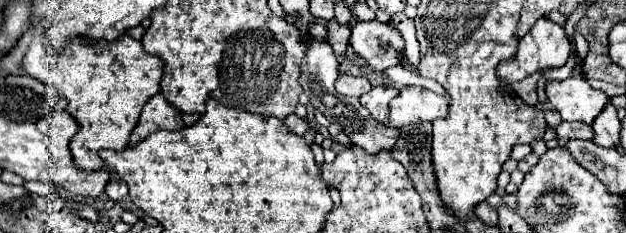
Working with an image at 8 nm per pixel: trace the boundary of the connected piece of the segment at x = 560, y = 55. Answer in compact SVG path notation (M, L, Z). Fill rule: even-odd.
M542 17L534 23L534 27L520 39L520 45L518 45L518 53L512 57L512 59L506 59L502 61L496 71L498 71L498 77L502 77L504 81L508 83L516 83L516 81L522 81L524 77L540 71L540 69L546 69L546 67L562 67L568 59L568 55L572 53L572 45L570 45L570 39L566 37L566 31L562 25L556 25L554 21Z

